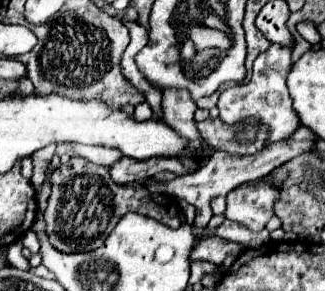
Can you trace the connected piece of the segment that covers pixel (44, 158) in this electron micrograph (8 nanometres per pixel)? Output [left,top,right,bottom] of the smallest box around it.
[31,143,57,202]

